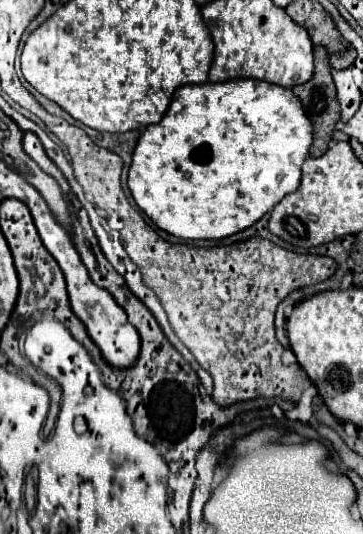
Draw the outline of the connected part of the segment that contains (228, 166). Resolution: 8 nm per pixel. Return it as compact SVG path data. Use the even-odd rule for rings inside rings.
M241 78L241 80L227 80L227 82L217 82L217 84L197 84L197 86L181 86L173 94L173 102L165 114L165 118L159 124L147 126L141 138L137 140L135 152L133 152L133 162L129 168L129 190L135 200L135 204L151 218L153 224L157 224L161 230L167 234L173 234L183 240L221 240L227 236L233 236L249 226L253 226L257 220L261 220L267 212L273 210L277 202L281 202L283 196L291 194L297 190L299 180L301 180L301 166L305 158L309 156L309 148L313 142L313 124L305 116L305 110L297 96L283 86L261 82L261 80L251 80L251 78Z

